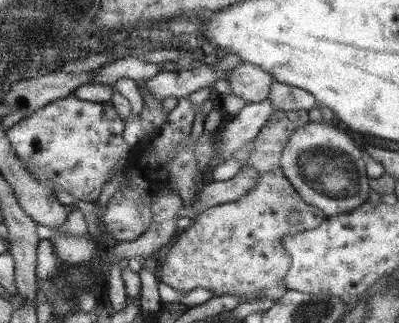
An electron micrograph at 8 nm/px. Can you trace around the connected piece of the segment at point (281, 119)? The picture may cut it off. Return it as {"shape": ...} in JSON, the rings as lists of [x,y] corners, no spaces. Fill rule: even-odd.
{"shape":[[[277,110],[270,116],[268,124],[260,130],[260,134],[253,141],[255,144],[247,165],[245,165],[254,167],[259,171],[259,181],[255,187],[250,189],[248,196],[240,198],[237,202],[232,201],[228,204],[207,208],[195,217],[192,224],[182,230],[178,239],[165,250],[165,259],[159,279],[181,292],[189,292],[196,287],[203,287],[212,289],[216,296],[230,294],[244,298],[245,301],[246,299],[263,300],[264,298],[277,300],[288,291],[283,279],[292,265],[292,256],[284,246],[285,236],[294,236],[303,231],[316,229],[327,218],[327,215],[320,208],[312,207],[302,200],[300,193],[289,182],[289,178],[281,168],[282,154],[290,139],[293,138],[294,132],[309,122],[309,112],[306,110]],[[292,212],[298,212],[301,215],[299,223],[287,221],[287,217]]]}

